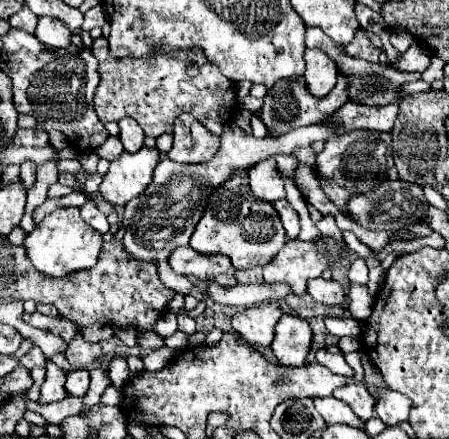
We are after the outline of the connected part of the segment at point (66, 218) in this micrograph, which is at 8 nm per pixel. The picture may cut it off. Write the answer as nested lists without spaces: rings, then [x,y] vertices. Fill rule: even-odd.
[[[58,208],[56,212],[48,214],[30,234],[26,234],[24,248],[40,272],[60,278],[96,264],[102,250],[102,234],[82,220],[78,208]]]

